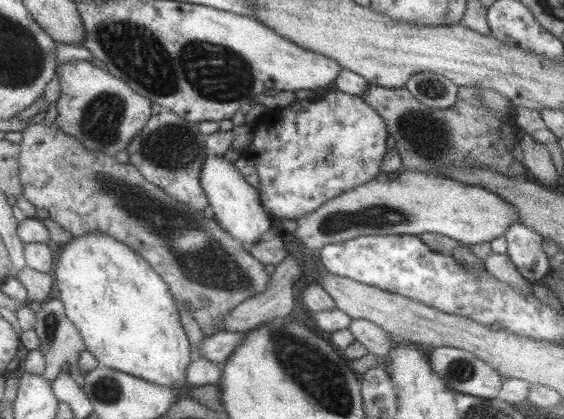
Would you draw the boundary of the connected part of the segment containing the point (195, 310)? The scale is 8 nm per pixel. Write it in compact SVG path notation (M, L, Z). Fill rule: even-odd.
M28 121L21 136L17 160L24 199L35 209L44 209L49 219L74 238L87 234L108 235L138 253L168 286L177 308L187 305L187 311L204 335L220 331L220 323L236 305L266 289L269 276L262 262L252 257L239 242L231 239L214 218L204 217L202 212L172 200L163 189L146 181L130 163L124 165L100 151L86 151L84 145L72 135L64 133L56 121L49 126Z

